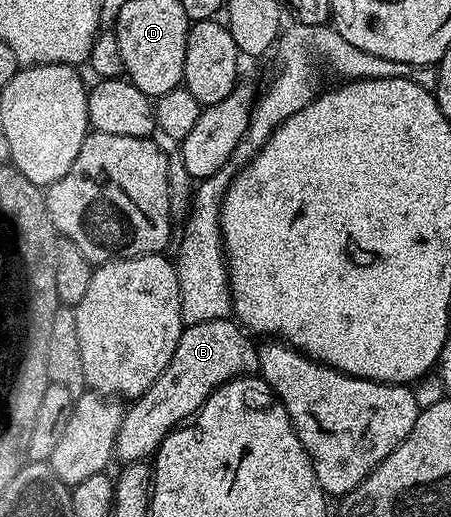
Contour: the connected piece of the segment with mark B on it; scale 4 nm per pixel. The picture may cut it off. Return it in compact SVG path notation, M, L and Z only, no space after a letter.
M220 318L219 320L207 320L207 324L195 324L194 326L185 326L179 336L179 344L167 364L167 368L147 388L147 392L132 403L133 406L124 411L121 415L121 427L117 433L117 444L115 447L115 458L121 464L141 464L146 460L152 459L157 453L157 449L163 444L163 440L178 426L188 423L190 419L200 410L202 404L206 402L225 382L232 378L249 376L258 369L257 351L258 347L253 346L254 339L236 321L229 318Z

